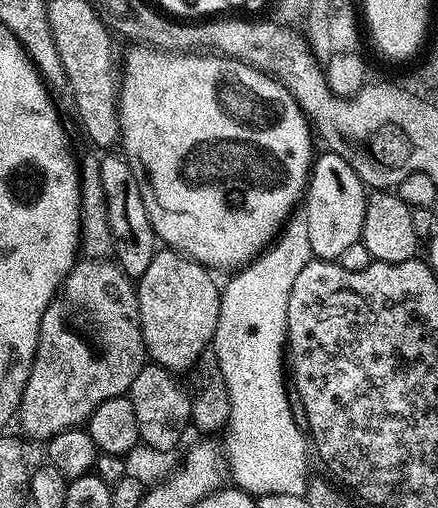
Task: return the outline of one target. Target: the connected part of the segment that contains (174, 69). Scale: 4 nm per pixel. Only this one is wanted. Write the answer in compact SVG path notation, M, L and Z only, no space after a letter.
M146 46L129 48L131 49L128 50L127 57L122 57L121 60L119 81L119 134L121 145L123 144L121 152L141 186L145 210L149 214L149 222L153 226L156 237L166 247L188 256L191 260L196 260L208 270L216 270L215 268L238 270L250 264L279 235L283 225L296 211L297 205L304 199L307 191L313 163L313 151L311 152L313 128L304 116L303 109L295 101L291 91L283 87L274 76L250 68L240 60L214 54L161 52L157 48Z

